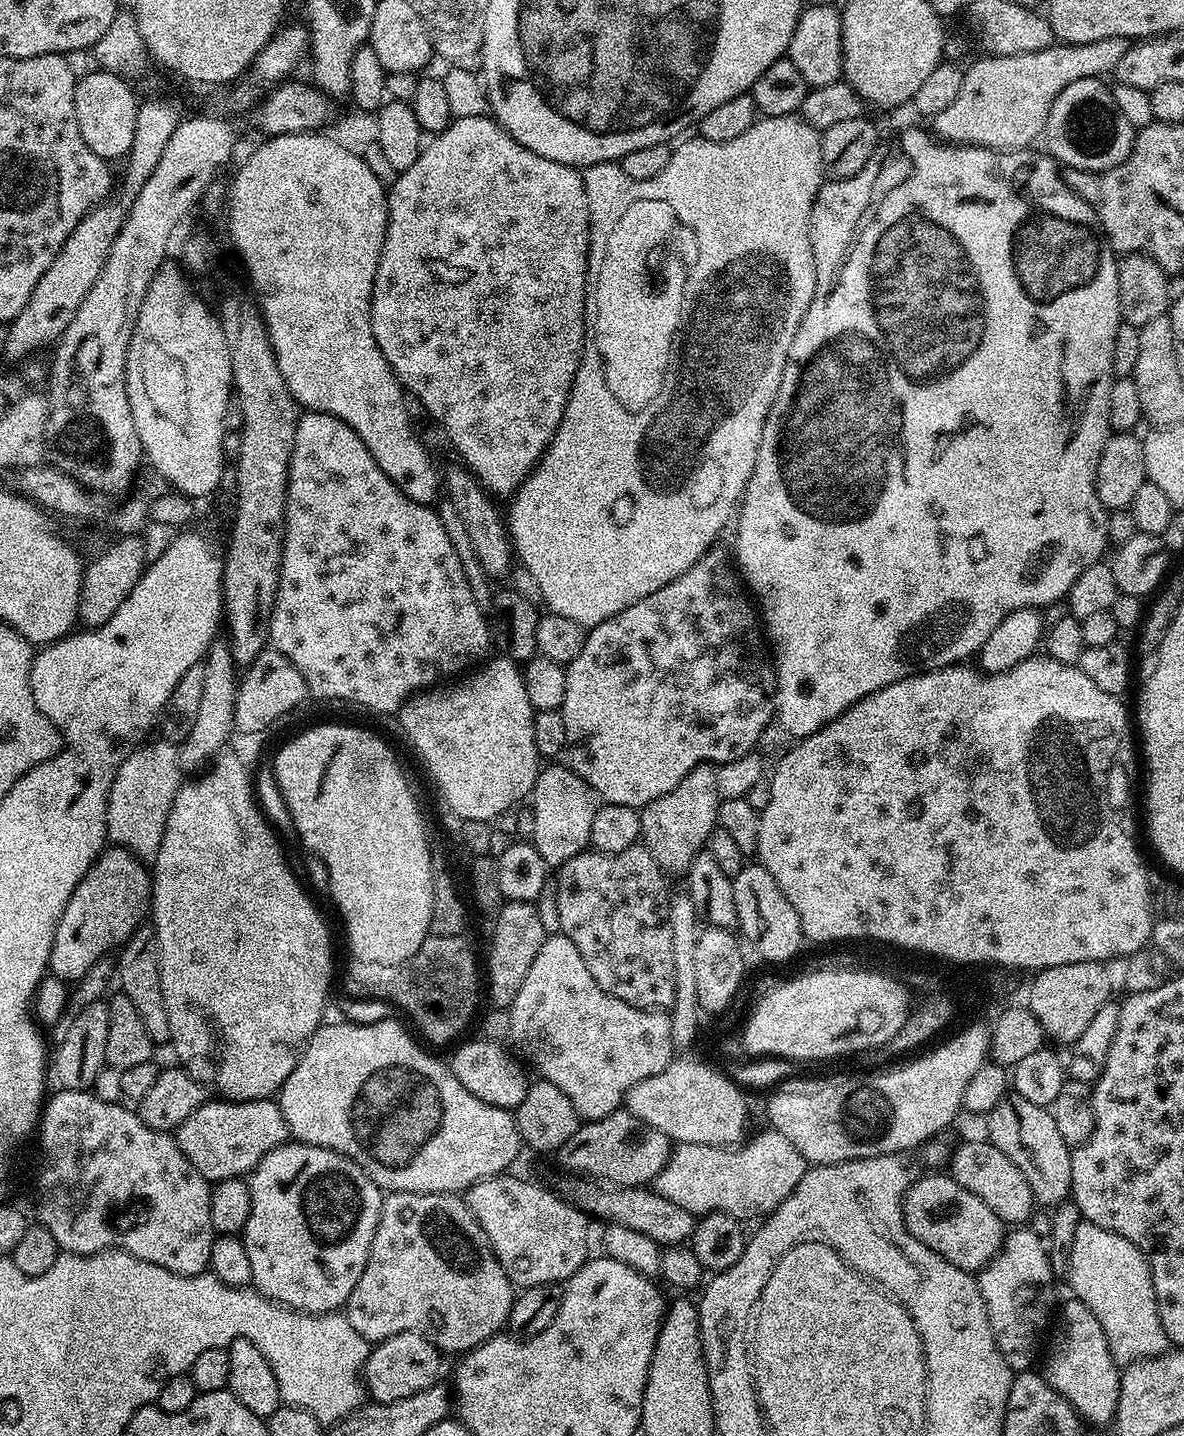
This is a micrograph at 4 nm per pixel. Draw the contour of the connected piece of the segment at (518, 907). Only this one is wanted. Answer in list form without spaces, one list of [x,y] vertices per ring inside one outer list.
[[[508,902],[494,918],[492,945],[488,948],[488,968],[486,964],[486,992],[492,995],[491,1003],[498,1008],[511,1008],[522,982],[530,971],[538,950],[546,935],[544,920],[535,903]]]

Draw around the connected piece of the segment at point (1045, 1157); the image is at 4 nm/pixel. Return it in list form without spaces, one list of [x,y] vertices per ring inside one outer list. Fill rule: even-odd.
[[[1013,1095],[994,1106],[994,1110],[986,1117],[986,1123],[987,1139],[998,1150],[1002,1150],[1002,1154],[1006,1154],[1006,1158],[1010,1158],[1018,1170],[1022,1170],[1022,1178],[1030,1182],[1037,1205],[1051,1210],[1069,1199],[1072,1191],[1070,1145],[1062,1142],[1062,1134],[1058,1134],[1058,1126],[1054,1126],[1054,1118],[1048,1108],[1034,1106],[1034,1102],[1026,1102],[1026,1098]]]

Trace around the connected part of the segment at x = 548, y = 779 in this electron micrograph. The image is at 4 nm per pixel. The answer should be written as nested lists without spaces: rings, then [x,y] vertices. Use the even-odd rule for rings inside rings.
[[[564,766],[543,767],[536,776],[530,793],[532,800],[531,843],[550,868],[559,868],[587,849],[591,843],[597,797],[586,781],[575,771]]]

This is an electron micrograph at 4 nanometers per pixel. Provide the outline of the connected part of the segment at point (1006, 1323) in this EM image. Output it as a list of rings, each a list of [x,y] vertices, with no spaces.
[[[1028,1226],[1009,1231],[995,1258],[978,1273],[992,1337],[1013,1373],[1029,1371],[1035,1365],[1032,1363],[1036,1360],[1036,1351],[1039,1348],[1041,1351],[1040,1335],[1043,1332],[1045,1335],[1054,1312],[1052,1279],[1054,1273],[1045,1237],[1034,1234]]]

